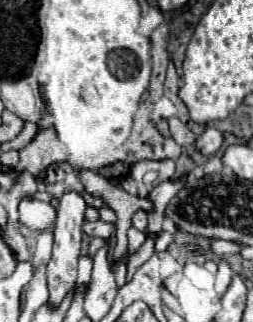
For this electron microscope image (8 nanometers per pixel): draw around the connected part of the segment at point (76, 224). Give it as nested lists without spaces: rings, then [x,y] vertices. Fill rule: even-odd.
[[[64,192],[58,200],[58,220],[54,228],[54,250],[52,258],[46,268],[48,276],[48,288],[50,288],[50,302],[56,306],[62,302],[66,292],[76,284],[76,266],[80,256],[80,242],[82,242],[82,224],[84,224],[84,210],[86,202],[78,192]]]

